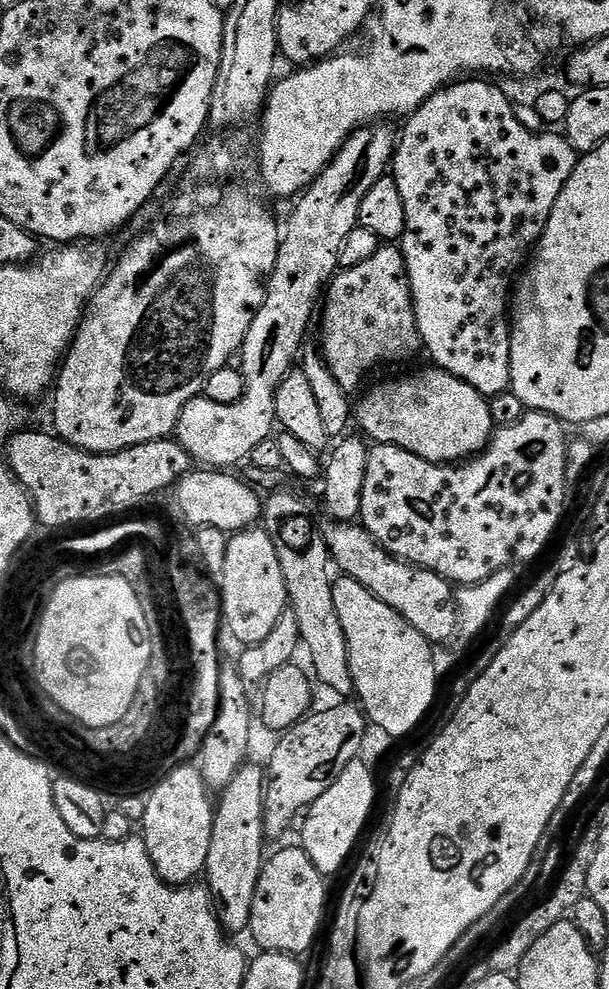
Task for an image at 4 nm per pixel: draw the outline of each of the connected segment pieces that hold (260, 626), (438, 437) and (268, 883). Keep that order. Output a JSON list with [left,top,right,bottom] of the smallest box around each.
[[218,527,289,646],[354,366,494,466],[248,847,328,957]]

